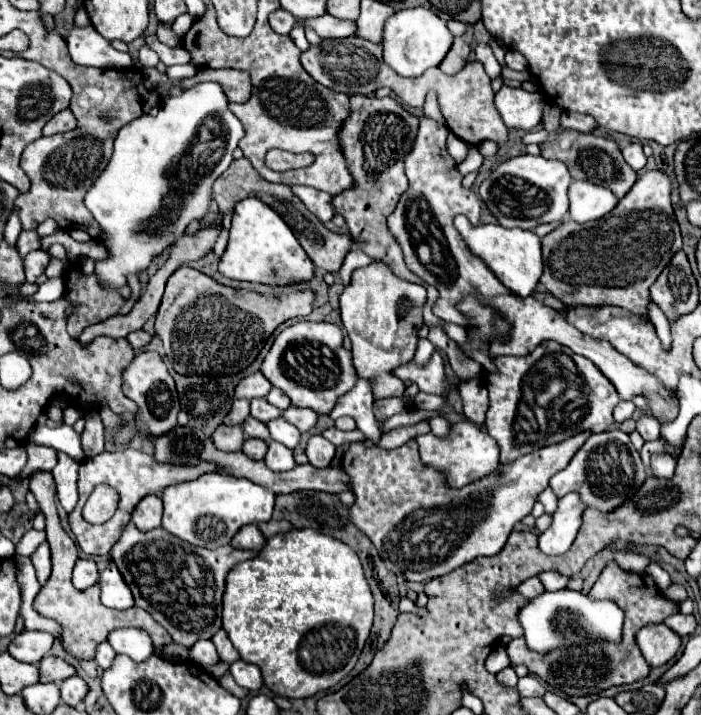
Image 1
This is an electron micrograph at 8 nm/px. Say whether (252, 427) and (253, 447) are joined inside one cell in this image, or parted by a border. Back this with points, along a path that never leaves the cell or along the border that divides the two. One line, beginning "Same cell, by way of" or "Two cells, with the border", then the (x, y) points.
Two cells, with the border (245, 437), (259, 438), (265, 440), (267, 443)

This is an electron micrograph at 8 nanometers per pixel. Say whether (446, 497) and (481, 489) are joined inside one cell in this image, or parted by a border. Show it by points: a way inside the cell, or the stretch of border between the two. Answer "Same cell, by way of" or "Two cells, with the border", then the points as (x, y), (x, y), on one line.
Same cell, by way of (463, 494)

